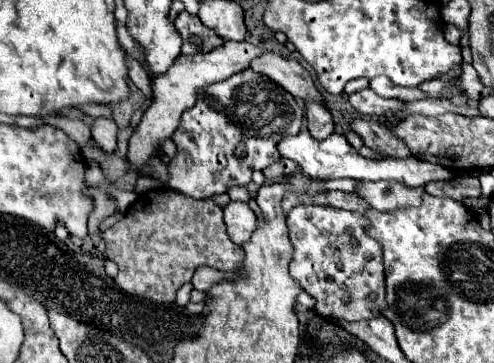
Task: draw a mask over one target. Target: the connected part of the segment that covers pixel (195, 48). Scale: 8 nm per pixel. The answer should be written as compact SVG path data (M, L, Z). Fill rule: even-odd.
M187 10L179 12L175 18L175 28L179 30L183 38L181 52L183 54L199 54L199 52L209 52L223 44L223 38L219 38L213 30L205 28L201 20Z

